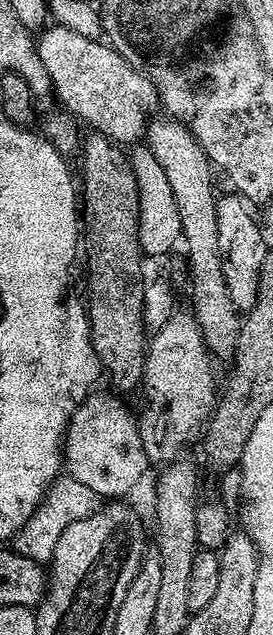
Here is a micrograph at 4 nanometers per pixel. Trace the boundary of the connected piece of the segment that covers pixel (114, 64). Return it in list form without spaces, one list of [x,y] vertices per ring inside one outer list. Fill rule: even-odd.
[[[53,23],[40,30],[36,38],[39,59],[51,75],[52,90],[64,108],[78,122],[87,124],[94,132],[101,133],[122,147],[132,146],[146,136],[147,116],[158,108],[157,90],[144,73],[140,73],[112,45],[79,35],[67,27]],[[102,43],[102,45],[100,45]],[[130,144],[130,145],[129,145]]]

